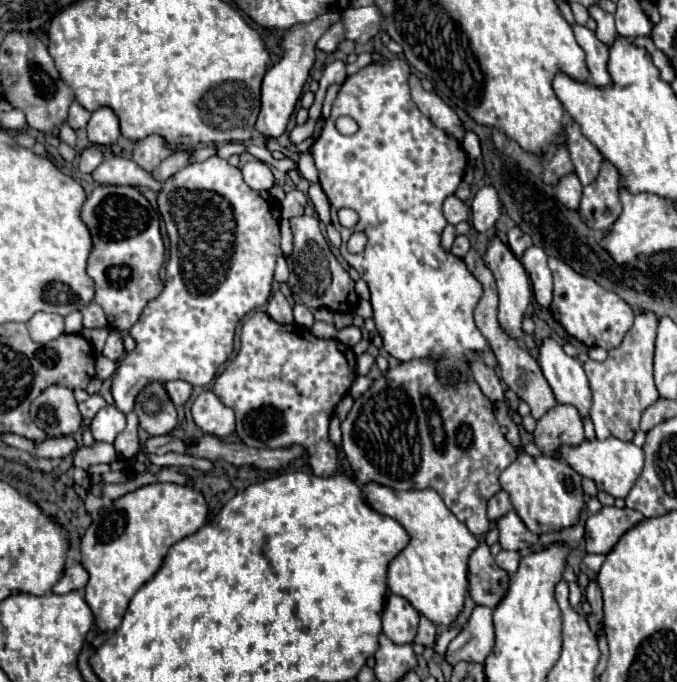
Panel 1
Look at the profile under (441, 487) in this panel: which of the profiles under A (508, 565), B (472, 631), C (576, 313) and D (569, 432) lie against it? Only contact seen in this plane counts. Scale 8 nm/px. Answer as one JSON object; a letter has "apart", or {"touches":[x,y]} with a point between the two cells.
{"A":"apart","B":"apart","C":"apart","D":"apart"}

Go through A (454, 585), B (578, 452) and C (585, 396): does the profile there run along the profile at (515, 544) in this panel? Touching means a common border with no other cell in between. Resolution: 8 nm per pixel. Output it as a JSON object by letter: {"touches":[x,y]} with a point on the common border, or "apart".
{"A":"apart","B":"apart","C":"apart"}

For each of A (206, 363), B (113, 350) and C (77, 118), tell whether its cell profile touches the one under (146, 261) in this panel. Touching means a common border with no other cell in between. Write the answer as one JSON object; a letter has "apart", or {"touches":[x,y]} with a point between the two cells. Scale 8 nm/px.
{"A":{"touches":[149,301]},"B":{"touches":[117,329]},"C":"apart"}

